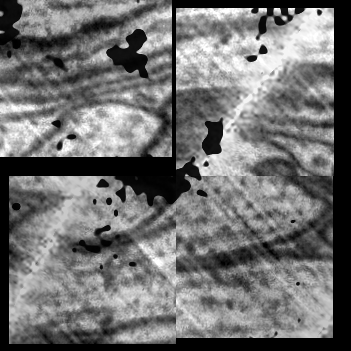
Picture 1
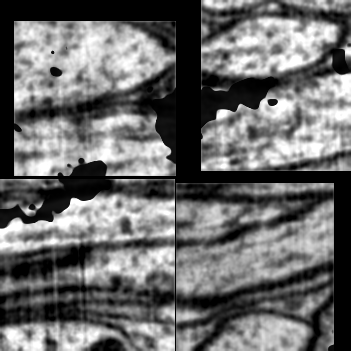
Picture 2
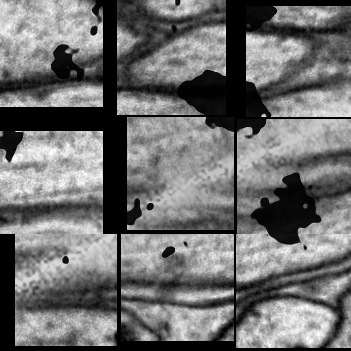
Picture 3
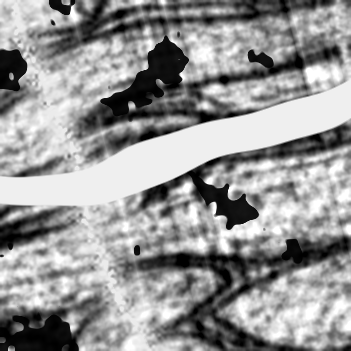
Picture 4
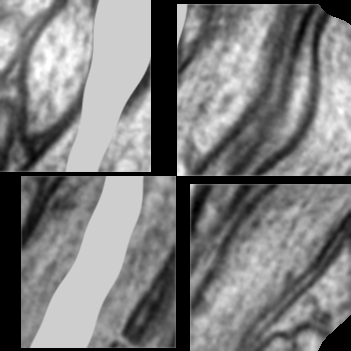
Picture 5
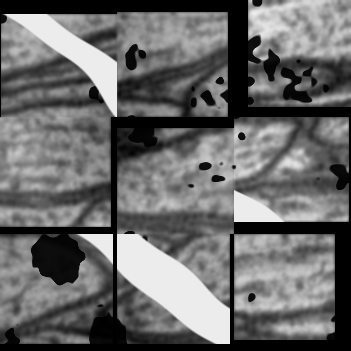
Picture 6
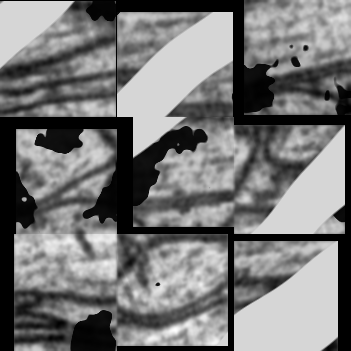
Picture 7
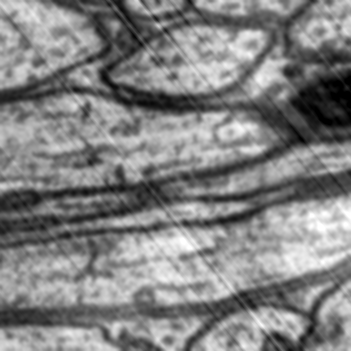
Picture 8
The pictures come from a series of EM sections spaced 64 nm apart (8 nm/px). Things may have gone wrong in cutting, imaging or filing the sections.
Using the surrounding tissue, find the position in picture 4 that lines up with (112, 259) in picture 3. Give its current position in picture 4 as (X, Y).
(240, 42)

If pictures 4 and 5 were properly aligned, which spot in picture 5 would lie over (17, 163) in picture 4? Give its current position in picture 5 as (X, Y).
(333, 86)

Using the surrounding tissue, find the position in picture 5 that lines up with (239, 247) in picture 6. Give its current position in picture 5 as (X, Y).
(54, 244)

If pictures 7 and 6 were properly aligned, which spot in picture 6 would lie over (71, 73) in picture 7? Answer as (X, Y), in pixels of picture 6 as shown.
(52, 77)

